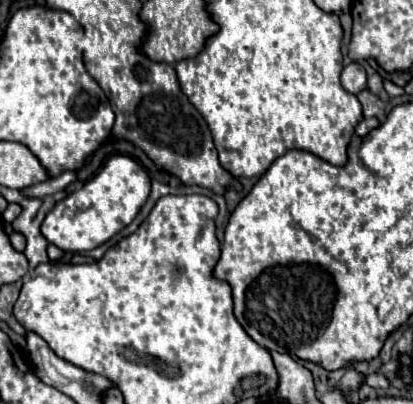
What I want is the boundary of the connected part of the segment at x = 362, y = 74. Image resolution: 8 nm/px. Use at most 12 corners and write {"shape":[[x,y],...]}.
{"shape":[[359,64],[343,68],[341,84],[347,92],[359,94],[367,88],[367,72]]}

